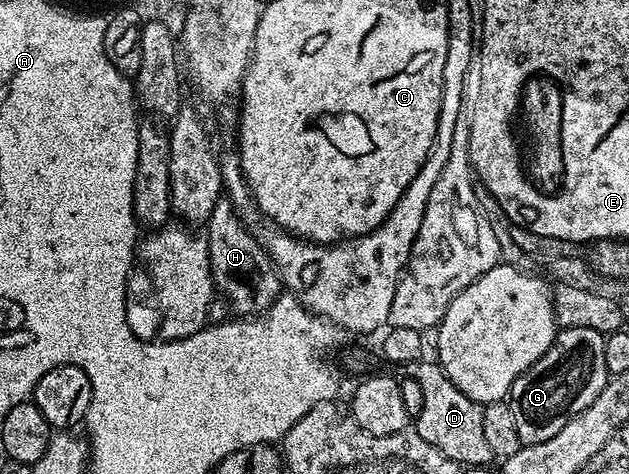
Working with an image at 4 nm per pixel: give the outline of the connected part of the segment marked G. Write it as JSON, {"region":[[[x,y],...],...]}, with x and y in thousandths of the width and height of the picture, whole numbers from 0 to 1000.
{"region":[[[895,692],[881,711],[881,726],[855,757],[820,806],[814,806],[808,850],[814,873],[820,873],[820,907],[827,907],[831,937],[851,937],[878,924],[878,916],[890,916],[916,873],[927,869],[960,823],[967,787],[960,772],[960,722],[963,709],[941,694]]]}

